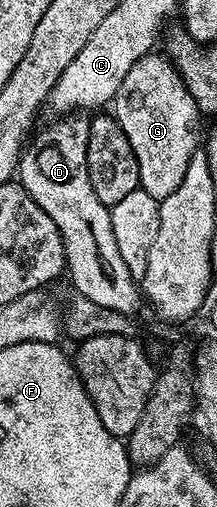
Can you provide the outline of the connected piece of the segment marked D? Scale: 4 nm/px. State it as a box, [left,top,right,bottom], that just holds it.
[18,126,144,319]

